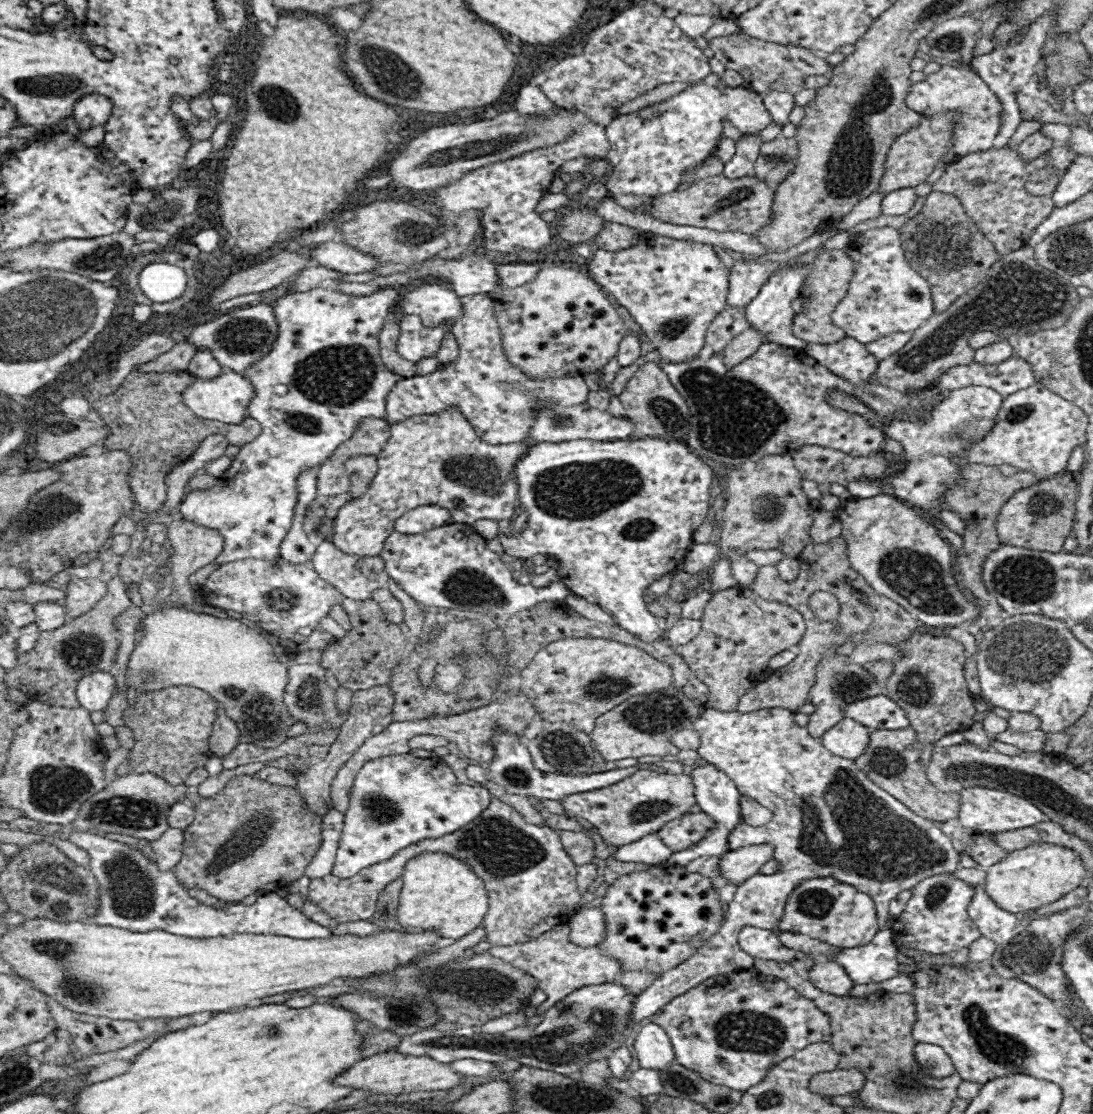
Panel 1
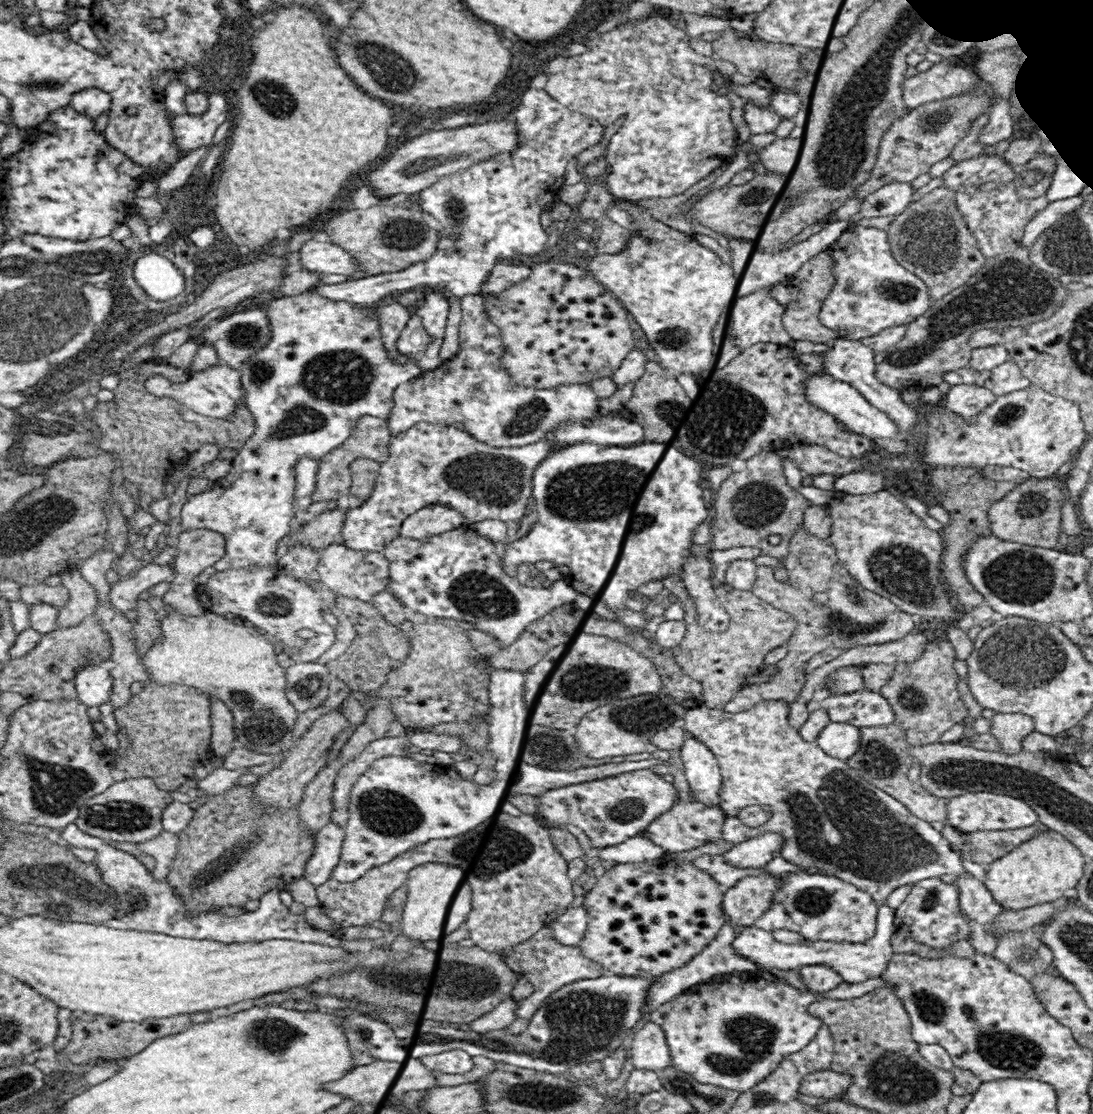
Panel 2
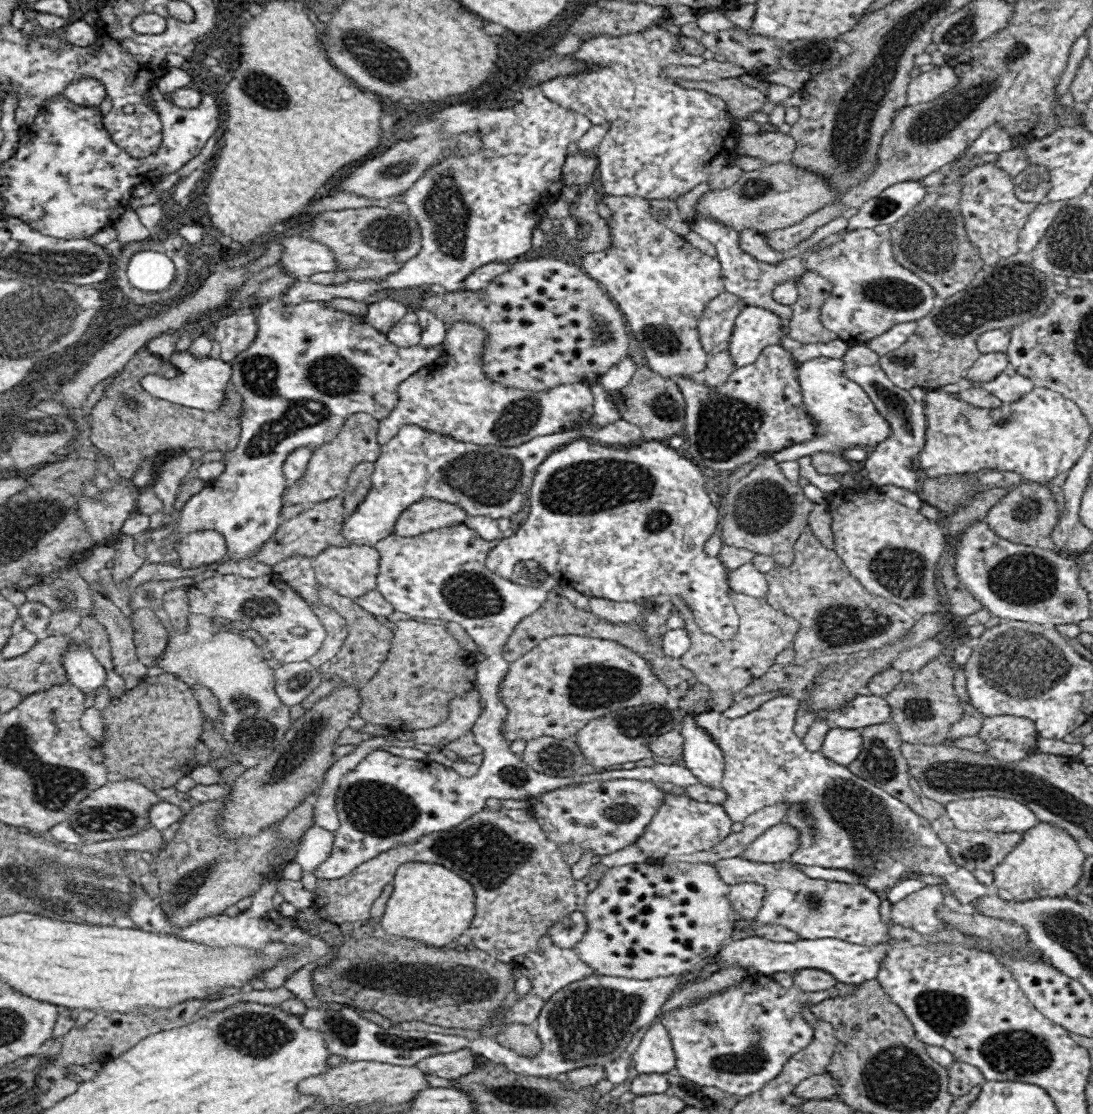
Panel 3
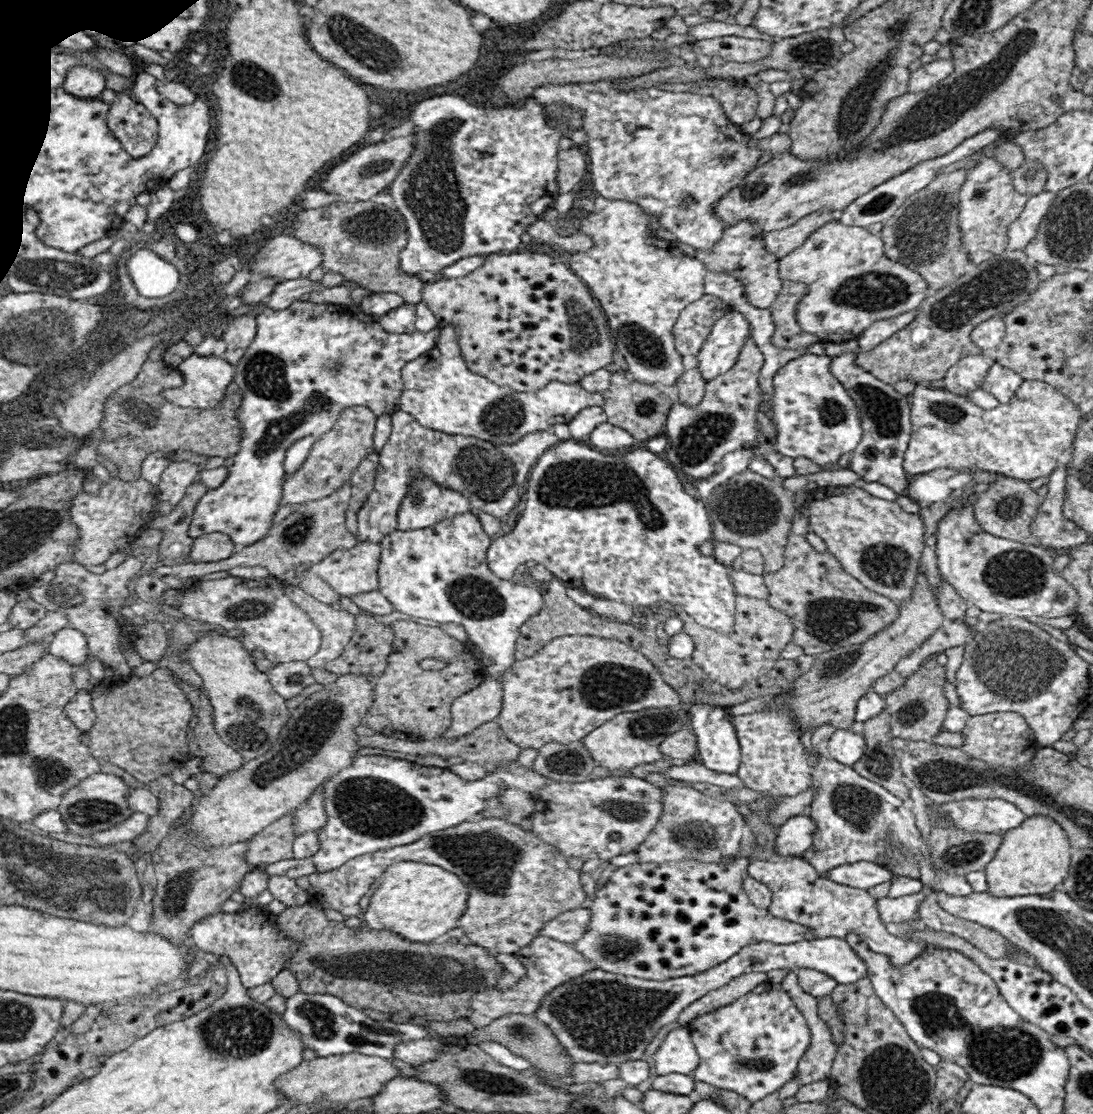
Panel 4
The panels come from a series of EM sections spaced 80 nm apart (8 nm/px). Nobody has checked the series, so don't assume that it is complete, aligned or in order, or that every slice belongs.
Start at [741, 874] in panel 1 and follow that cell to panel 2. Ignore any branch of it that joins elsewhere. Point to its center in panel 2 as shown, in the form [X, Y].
[754, 853]

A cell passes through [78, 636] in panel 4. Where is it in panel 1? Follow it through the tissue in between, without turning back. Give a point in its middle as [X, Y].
[96, 691]

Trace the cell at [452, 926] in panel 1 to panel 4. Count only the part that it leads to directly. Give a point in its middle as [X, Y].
[419, 902]

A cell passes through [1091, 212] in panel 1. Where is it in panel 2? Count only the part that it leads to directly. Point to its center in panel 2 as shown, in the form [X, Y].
[1043, 219]

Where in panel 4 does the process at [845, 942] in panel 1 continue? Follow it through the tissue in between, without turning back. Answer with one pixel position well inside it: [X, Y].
[797, 892]

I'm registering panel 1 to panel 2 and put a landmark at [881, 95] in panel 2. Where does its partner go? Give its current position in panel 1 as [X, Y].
[888, 98]

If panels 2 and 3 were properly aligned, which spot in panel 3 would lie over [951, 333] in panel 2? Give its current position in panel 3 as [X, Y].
[956, 335]

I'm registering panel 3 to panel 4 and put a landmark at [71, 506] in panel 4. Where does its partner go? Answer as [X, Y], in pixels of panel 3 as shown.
[63, 499]

